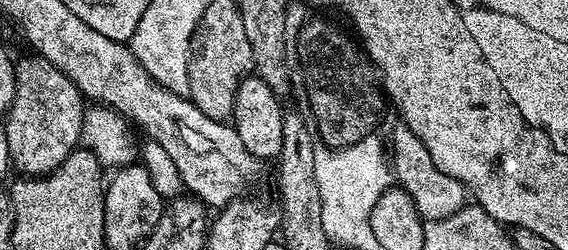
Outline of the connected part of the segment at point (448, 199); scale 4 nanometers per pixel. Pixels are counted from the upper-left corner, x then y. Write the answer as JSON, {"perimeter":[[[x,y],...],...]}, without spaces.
{"perimeter":[[[396,123],[392,129],[392,145],[390,141],[390,168],[394,174],[394,181],[399,188],[414,199],[414,207],[424,218],[425,222],[446,219],[463,209],[466,204],[466,186],[458,183],[444,169],[438,167],[434,159],[430,159],[430,151],[426,151],[426,143],[409,125]]]}

